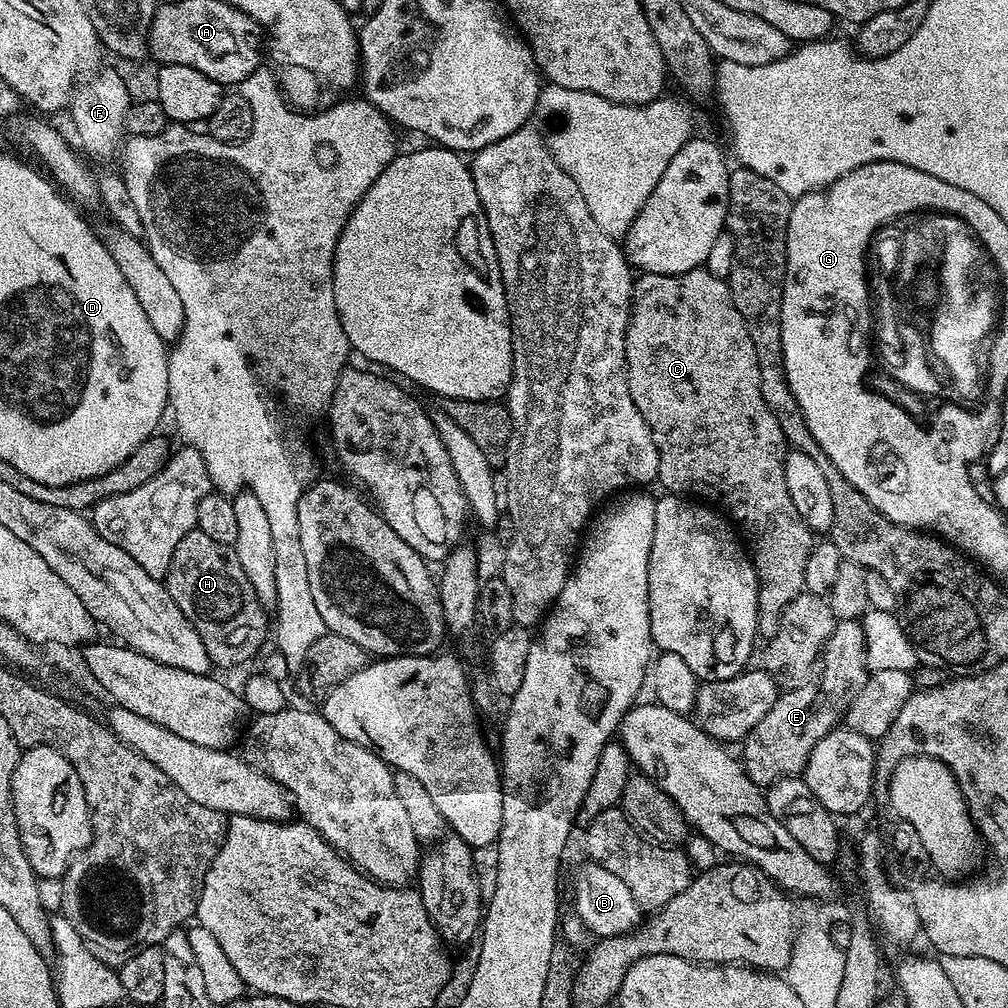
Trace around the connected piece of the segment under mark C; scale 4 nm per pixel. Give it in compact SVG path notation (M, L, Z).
M704 266L677 276L663 276L653 272L637 275L632 286L632 313L628 315L624 371L628 373L630 398L634 402L634 406L638 406L642 418L646 418L656 443L656 449L658 449L658 458L660 459L658 484L664 487L665 493L683 494L685 497L695 498L697 501L707 502L712 506L719 506L735 521L746 541L746 548L751 555L752 564L756 568L756 577L760 587L756 631L764 638L778 634L778 626L782 624L782 614L786 610L786 606L790 606L790 602L794 602L794 598L798 598L805 591L806 558L810 558L812 553L814 533L811 528L806 526L806 522L802 522L802 514L798 514L798 510L794 510L794 502L790 499L790 490L786 490L786 470L784 469L786 441L778 418L772 413L770 406L766 406L766 398L762 398L762 382L758 374L758 358L754 350L754 342L750 338L742 314L738 314L738 306L734 306L734 298L732 291L728 288L727 279L723 276L715 276Z

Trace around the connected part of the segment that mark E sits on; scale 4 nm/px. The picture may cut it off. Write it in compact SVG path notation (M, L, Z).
M837 620L830 638L814 662L812 673L802 686L781 691L774 706L742 741L742 767L758 785L767 786L784 776L800 776L810 750L845 719L850 702L869 678L864 625L860 620Z

